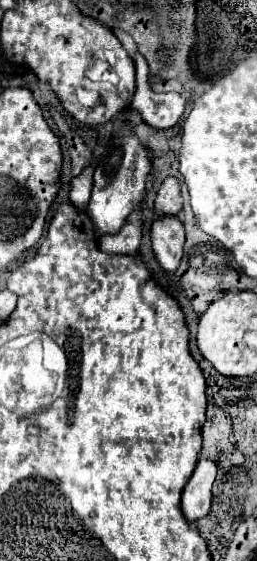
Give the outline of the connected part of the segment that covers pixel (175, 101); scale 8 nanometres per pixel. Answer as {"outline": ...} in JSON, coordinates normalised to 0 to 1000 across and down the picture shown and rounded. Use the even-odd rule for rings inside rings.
{"outline":[[[529,94],[529,169],[514,191],[553,205],[553,216],[599,230],[677,226],[724,194],[716,173],[693,166],[599,166],[568,141],[568,105],[553,105],[553,98]]]}

